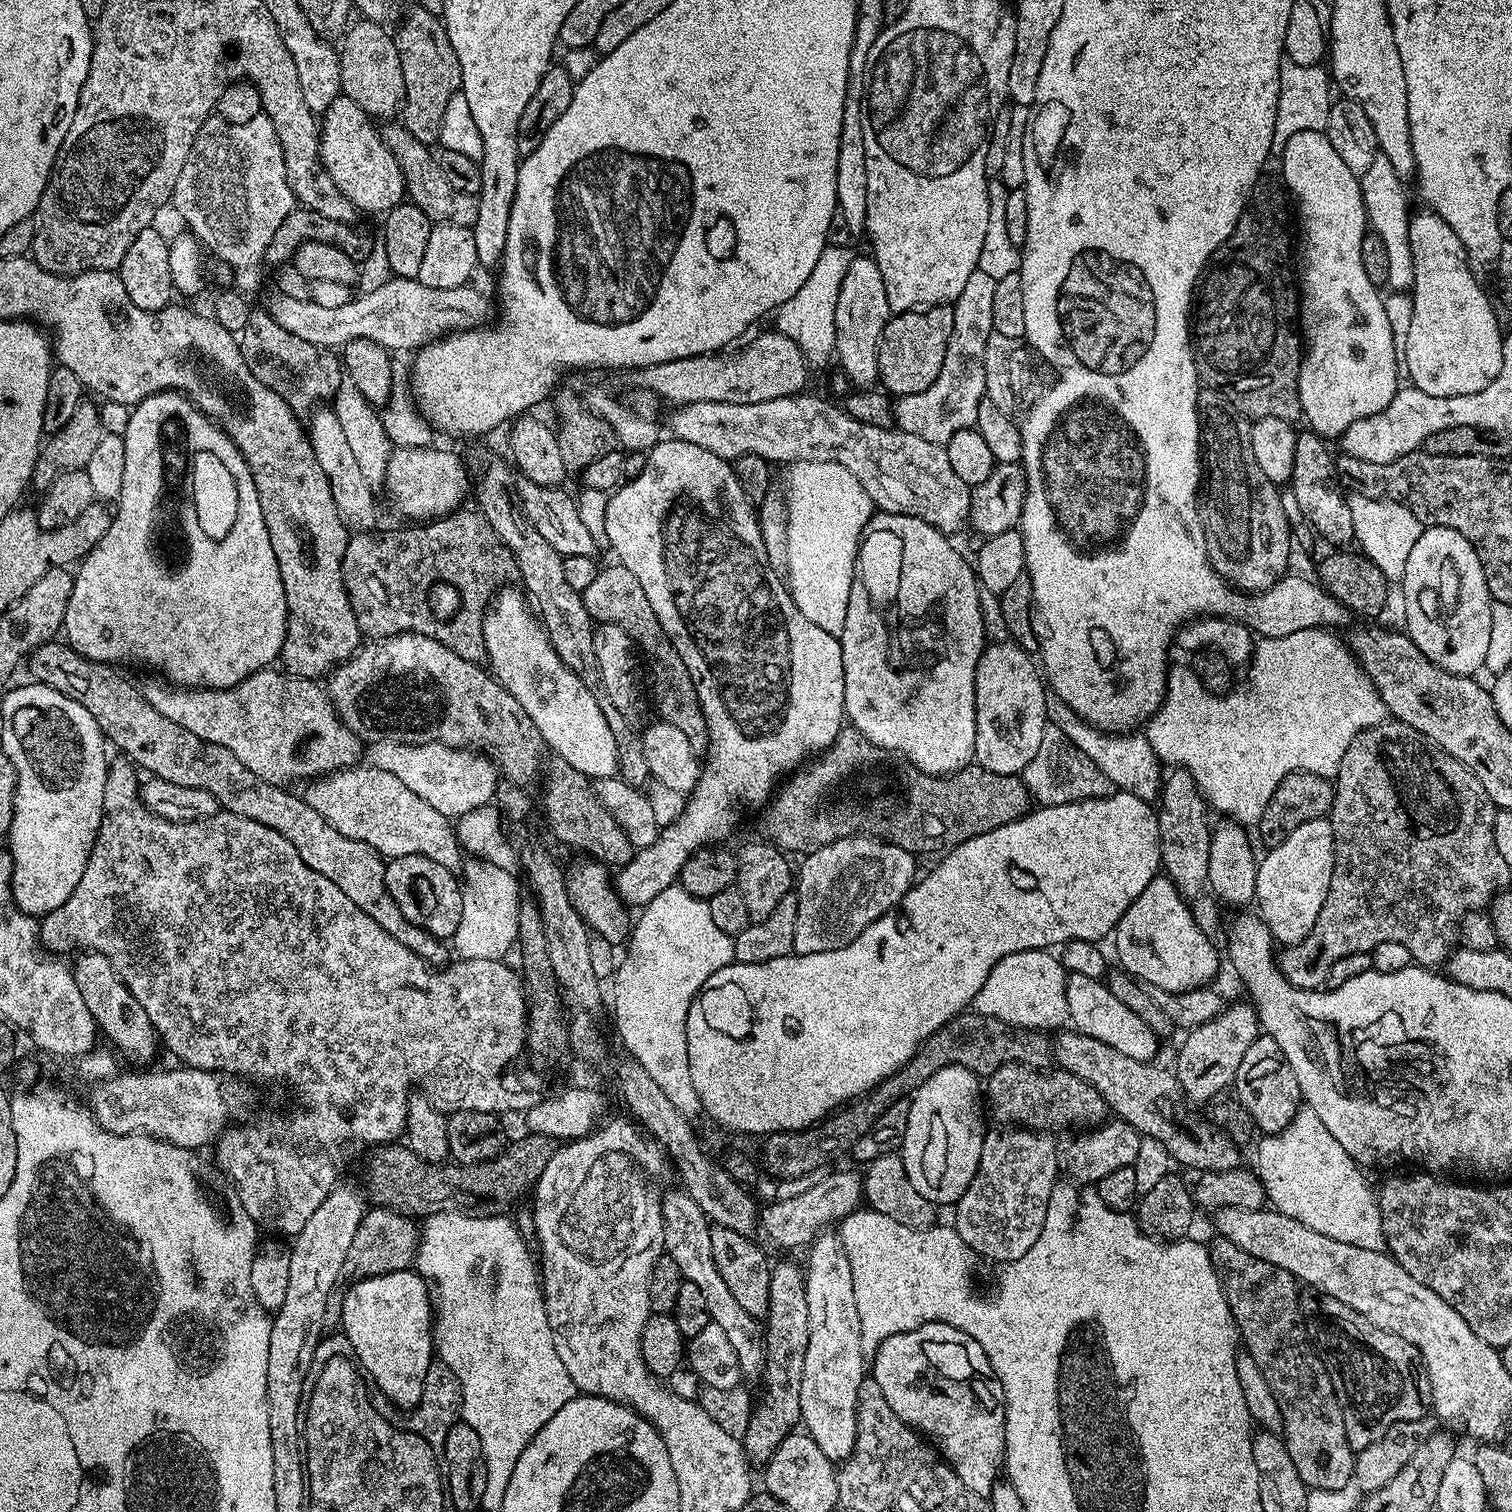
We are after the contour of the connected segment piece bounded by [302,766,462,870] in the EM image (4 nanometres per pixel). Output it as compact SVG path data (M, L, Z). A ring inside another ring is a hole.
M349 766L311 781L302 793L304 803L334 826L334 830L368 844L381 857L418 854L447 868L459 869L462 849L449 817L438 814L428 802L422 802L394 774L375 766L360 767Z

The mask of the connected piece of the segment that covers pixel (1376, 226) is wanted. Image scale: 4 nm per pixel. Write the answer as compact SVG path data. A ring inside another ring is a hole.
M1380 154L1370 166L1370 170L1366 170L1366 174L1360 177L1360 189L1364 199L1364 209L1368 211L1368 223L1371 231L1376 232L1378 238L1382 238L1382 242L1390 254L1390 278L1387 287L1408 290L1412 287L1412 251L1408 245L1410 216L1409 213L1404 213L1404 201L1408 196L1402 189L1396 188L1400 177L1402 177L1401 173L1396 167L1388 163L1385 155Z

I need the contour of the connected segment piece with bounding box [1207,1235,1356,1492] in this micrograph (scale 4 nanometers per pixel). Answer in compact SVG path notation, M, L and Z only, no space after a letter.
M1217 1235L1213 1244L1207 1245L1212 1265L1220 1275L1220 1285L1224 1288L1224 1297L1236 1319L1236 1331L1239 1339L1246 1347L1246 1354L1258 1362L1258 1370L1262 1370L1262 1378L1266 1378L1270 1390L1274 1390L1274 1398L1280 1407L1284 1419L1282 1439L1288 1447L1290 1458L1302 1478L1302 1482L1310 1490L1342 1490L1353 1483L1352 1471L1356 1465L1356 1457L1346 1438L1346 1422L1342 1422L1342 1406L1336 1396L1336 1388L1325 1361L1314 1351L1310 1343L1308 1329L1304 1327L1300 1310L1301 1289L1296 1277L1282 1266L1274 1266L1274 1262L1262 1262L1262 1258L1254 1258L1254 1254L1246 1254L1246 1250L1238 1250L1234 1242L1225 1236Z

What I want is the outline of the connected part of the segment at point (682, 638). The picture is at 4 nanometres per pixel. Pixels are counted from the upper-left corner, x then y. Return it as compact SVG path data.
M675 438L661 439L647 453L648 461L646 470L638 474L638 478L627 481L620 485L615 492L608 497L608 506L605 510L605 522L602 535L608 539L610 547L616 551L615 559L634 578L638 578L642 590L646 590L646 598L650 598L650 606L654 606L654 614L658 614L658 622L662 630L668 635L668 641L678 650L682 662L688 671L688 678L691 680L696 697L700 703L700 709L704 715L704 722L708 727L706 737L706 753L708 761L703 761L700 777L694 786L694 790L687 797L688 805L680 812L680 817L673 824L668 824L659 829L656 834L656 841L650 846L639 849L633 855L632 861L623 865L620 872L615 873L614 888L621 901L629 909L643 909L662 890L673 887L677 883L682 866L700 848L719 845L736 828L740 820L740 812L736 807L739 804L760 804L764 799L777 791L776 779L787 777L797 771L809 758L825 752L826 749L838 738L840 729L845 727L846 713L844 710L844 667L842 666L842 646L837 637L826 634L826 630L814 626L814 622L806 622L806 614L794 606L792 595L788 593L785 581L775 572L774 561L766 550L766 542L762 542L762 530L758 519L757 509L742 494L742 486L738 486L735 467L729 461L718 458L718 454L710 454L710 450L702 450L702 446L694 446L685 440Z

